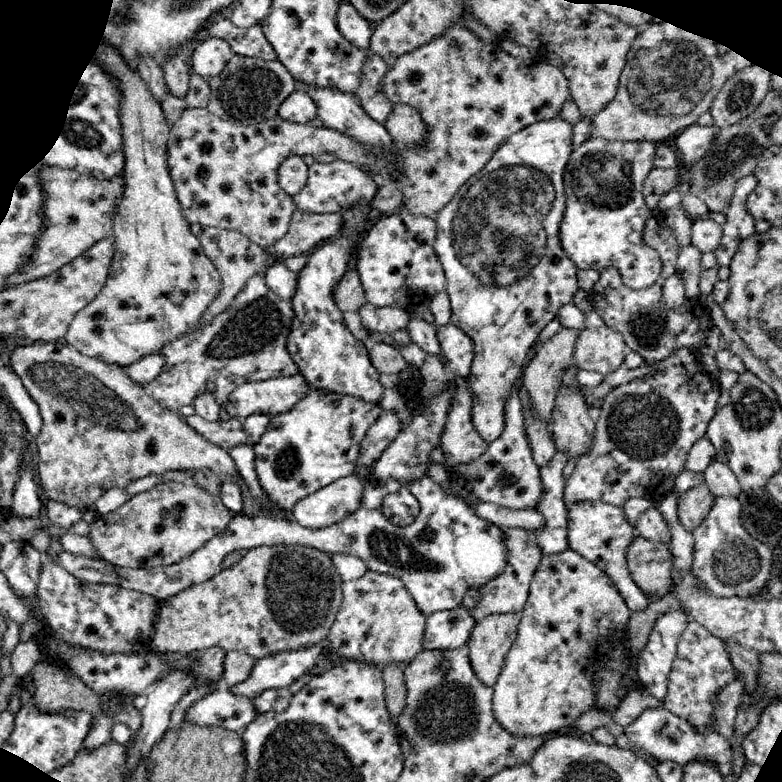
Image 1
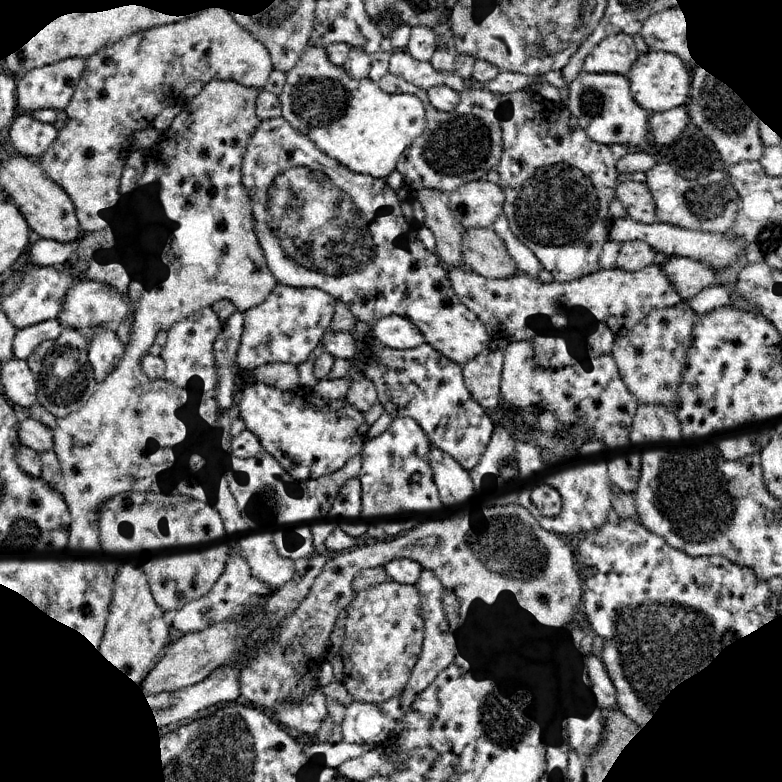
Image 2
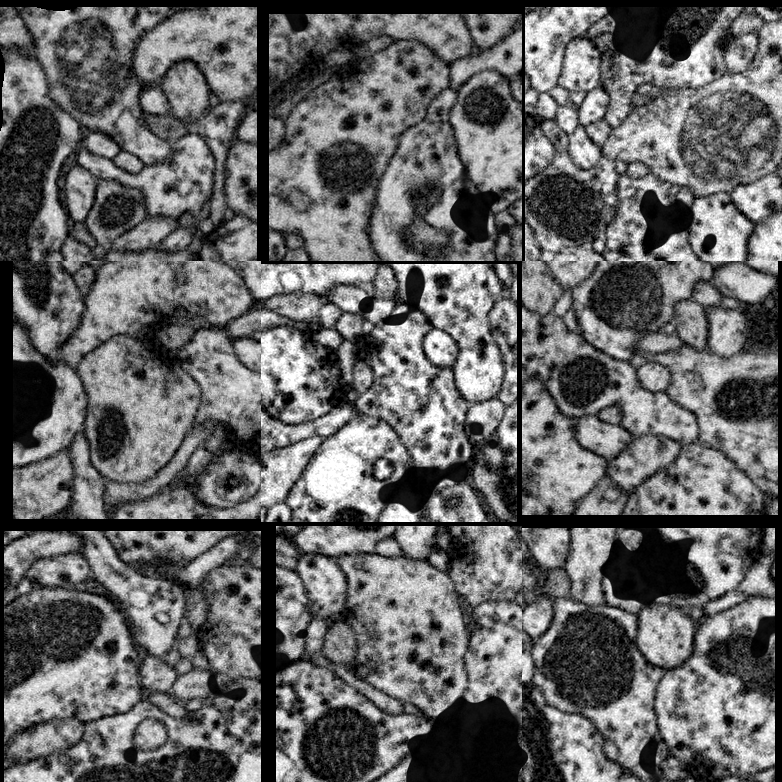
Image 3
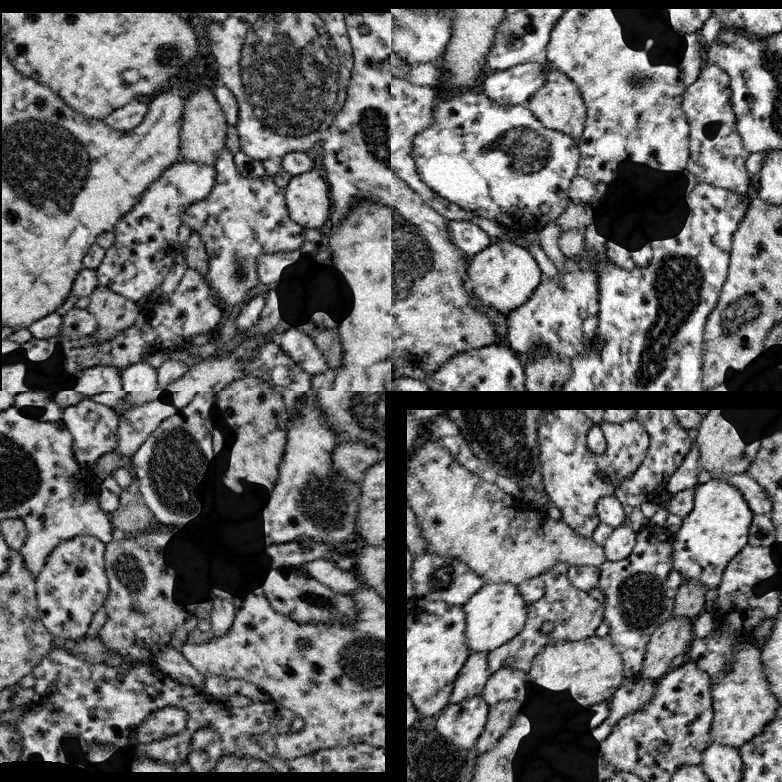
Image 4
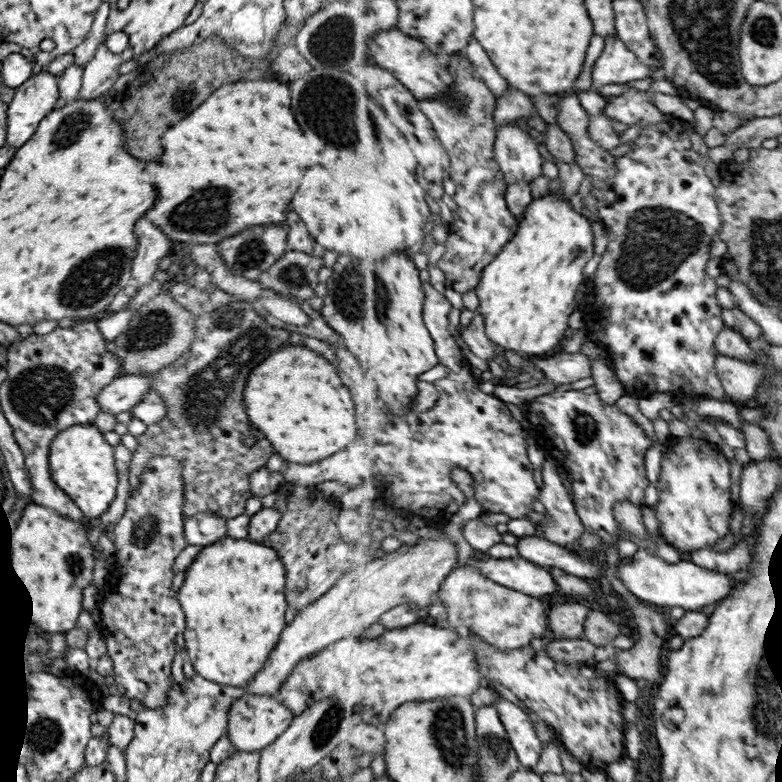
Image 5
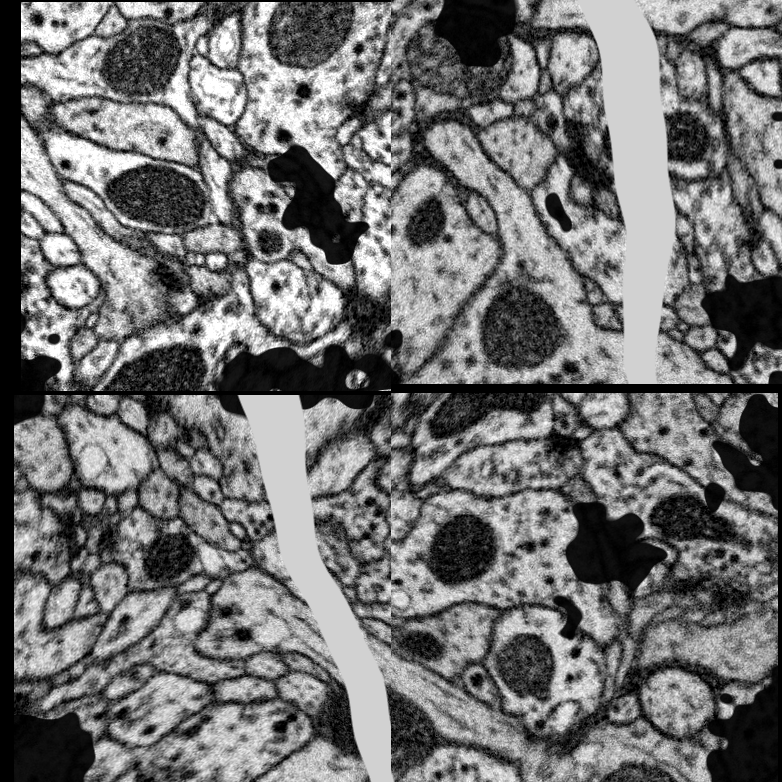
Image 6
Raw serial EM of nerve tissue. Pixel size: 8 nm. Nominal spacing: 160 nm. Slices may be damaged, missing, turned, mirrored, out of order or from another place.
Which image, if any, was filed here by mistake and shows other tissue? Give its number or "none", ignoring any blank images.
5

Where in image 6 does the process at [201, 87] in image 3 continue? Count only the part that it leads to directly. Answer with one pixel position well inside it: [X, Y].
[518, 145]

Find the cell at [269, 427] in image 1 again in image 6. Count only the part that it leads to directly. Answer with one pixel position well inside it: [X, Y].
[159, 376]

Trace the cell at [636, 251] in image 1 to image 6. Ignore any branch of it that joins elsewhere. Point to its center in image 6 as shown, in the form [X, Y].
[106, 450]

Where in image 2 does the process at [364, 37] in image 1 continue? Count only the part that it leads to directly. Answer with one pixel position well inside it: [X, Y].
[42, 252]

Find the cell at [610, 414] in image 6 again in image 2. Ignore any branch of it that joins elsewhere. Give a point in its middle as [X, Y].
[454, 488]

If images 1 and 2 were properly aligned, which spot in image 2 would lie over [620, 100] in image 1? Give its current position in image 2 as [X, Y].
[264, 46]

